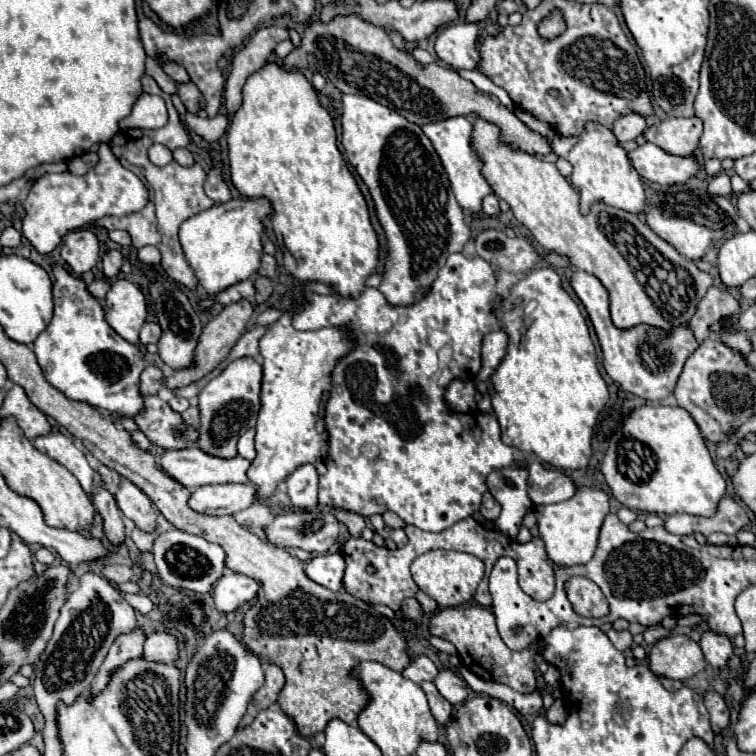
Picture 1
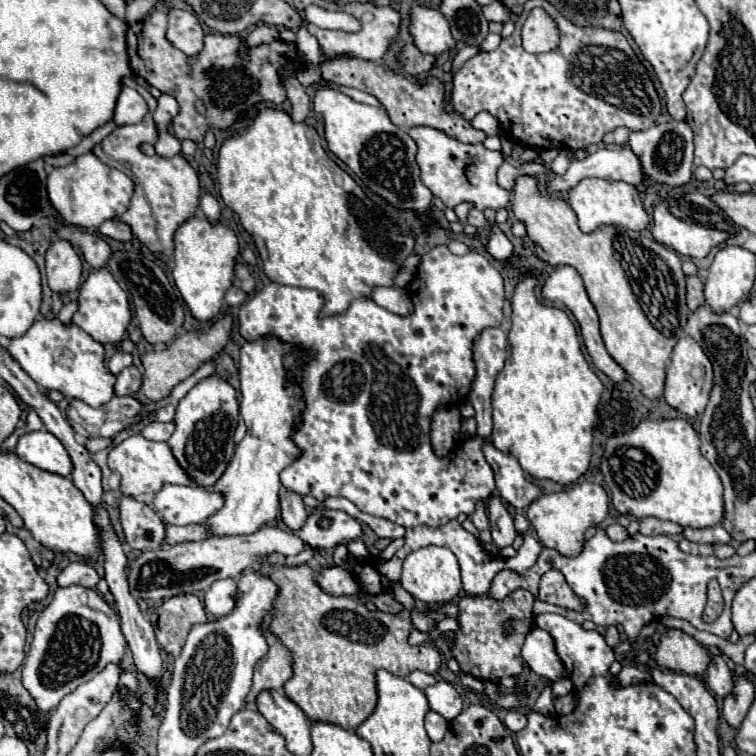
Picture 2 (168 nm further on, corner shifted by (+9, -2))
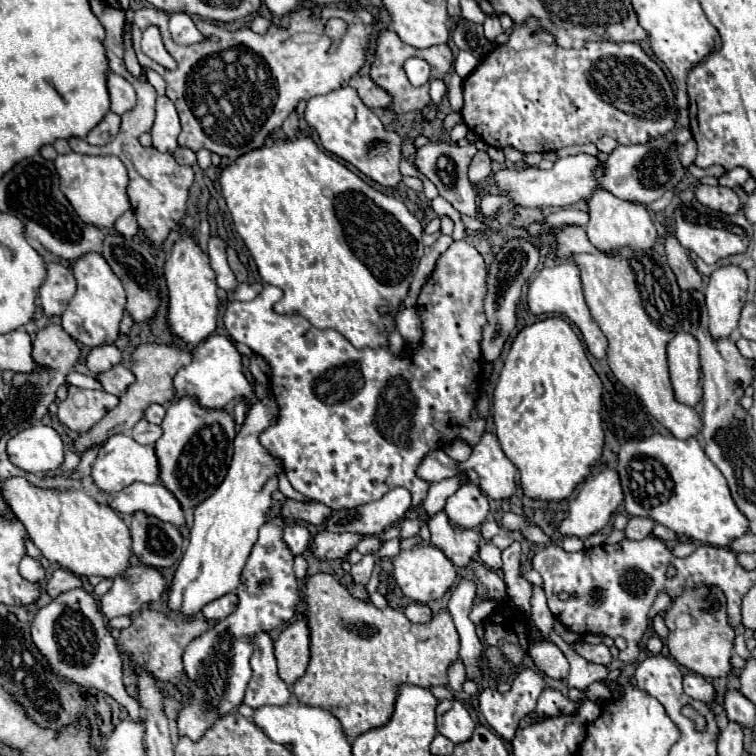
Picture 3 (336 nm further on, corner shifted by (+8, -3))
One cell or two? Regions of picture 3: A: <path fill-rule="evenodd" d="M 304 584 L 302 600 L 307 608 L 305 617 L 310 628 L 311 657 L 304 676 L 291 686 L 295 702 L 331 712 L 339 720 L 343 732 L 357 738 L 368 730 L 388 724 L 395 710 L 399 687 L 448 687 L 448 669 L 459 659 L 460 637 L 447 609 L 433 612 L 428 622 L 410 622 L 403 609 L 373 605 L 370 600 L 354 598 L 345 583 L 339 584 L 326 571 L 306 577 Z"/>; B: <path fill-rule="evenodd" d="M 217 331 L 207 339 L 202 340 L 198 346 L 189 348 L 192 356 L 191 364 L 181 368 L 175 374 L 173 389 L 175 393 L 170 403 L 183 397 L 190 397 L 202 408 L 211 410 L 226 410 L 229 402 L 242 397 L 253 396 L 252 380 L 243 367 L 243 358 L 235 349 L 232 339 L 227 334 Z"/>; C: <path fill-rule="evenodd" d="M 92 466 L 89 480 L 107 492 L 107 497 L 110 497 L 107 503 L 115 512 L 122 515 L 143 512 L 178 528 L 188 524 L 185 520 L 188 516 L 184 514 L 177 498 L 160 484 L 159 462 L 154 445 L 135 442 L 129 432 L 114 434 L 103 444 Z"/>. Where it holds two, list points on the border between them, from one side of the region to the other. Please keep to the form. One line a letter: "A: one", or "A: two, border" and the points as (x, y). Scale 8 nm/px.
A: one
B: one
C: two, border (159, 483), (131, 482), (110, 497)

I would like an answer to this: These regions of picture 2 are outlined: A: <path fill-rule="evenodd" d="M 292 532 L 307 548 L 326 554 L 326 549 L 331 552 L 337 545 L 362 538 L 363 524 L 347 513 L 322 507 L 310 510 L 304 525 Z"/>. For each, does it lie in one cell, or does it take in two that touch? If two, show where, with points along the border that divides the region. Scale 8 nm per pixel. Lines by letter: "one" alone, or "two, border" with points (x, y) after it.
A: one

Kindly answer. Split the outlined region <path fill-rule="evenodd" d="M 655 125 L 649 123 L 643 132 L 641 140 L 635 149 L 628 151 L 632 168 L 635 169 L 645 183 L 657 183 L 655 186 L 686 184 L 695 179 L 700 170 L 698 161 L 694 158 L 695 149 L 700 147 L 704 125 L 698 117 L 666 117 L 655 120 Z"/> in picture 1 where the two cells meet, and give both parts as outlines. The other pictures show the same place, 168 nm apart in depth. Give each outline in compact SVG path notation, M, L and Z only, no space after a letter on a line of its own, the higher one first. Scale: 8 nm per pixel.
M666 117L663 120L655 120L655 125L649 123L648 128L643 132L641 139L657 145L664 152L679 157L694 156L695 149L700 147L700 138L702 137L704 125L698 117Z
M644 139L638 141L635 149L628 151L632 168L635 169L645 183L657 183L655 186L686 184L695 179L700 170L698 161L691 157L679 157L664 152L653 143Z

